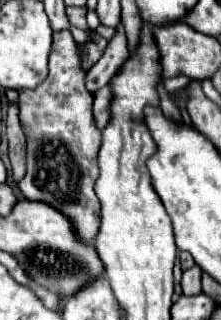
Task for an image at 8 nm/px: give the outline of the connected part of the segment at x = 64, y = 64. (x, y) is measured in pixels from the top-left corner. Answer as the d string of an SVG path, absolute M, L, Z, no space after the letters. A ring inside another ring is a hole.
M69 30L53 34L53 50L49 56L49 76L33 90L19 90L19 118L27 136L27 174L19 182L19 190L27 200L41 200L57 206L75 220L79 236L95 238L99 230L99 200L95 196L97 154L101 146L101 130L93 118L93 94L85 88L87 70L79 60L77 42Z

